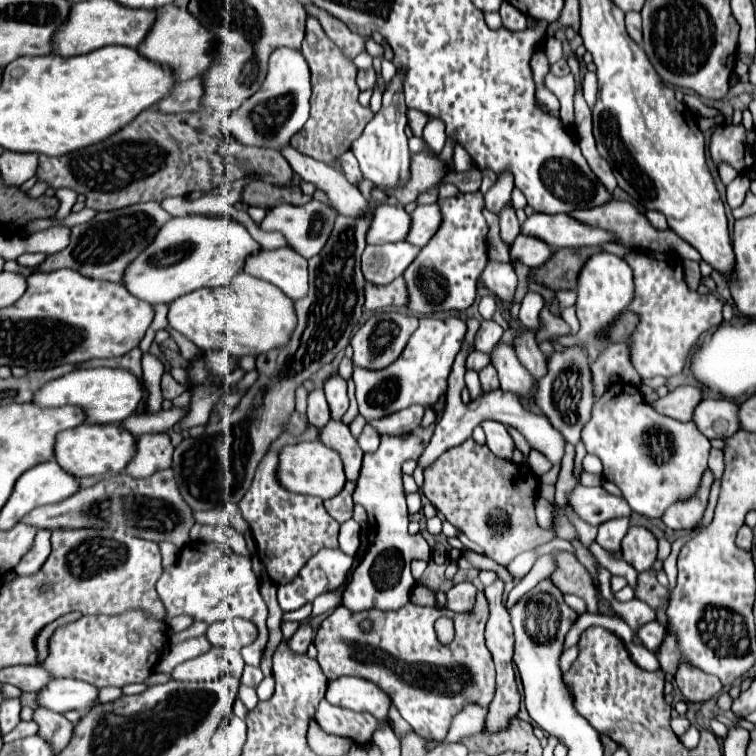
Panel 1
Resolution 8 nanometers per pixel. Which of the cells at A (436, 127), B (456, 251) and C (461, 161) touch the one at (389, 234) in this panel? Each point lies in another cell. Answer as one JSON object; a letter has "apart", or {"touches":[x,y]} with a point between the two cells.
{"A":"apart","B":"apart","C":"apart"}

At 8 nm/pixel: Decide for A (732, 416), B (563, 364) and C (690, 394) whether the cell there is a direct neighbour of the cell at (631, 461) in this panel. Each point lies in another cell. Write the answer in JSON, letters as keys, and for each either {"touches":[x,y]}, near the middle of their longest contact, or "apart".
{"A":{"touches":[701,432]},"B":{"touches":[582,429]},"C":{"touches":[656,410]}}

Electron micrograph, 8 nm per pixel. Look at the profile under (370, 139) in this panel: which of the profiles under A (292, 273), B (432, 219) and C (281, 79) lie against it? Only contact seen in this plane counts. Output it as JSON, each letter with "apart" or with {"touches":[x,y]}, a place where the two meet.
{"A":"apart","B":"apart","C":"apart"}

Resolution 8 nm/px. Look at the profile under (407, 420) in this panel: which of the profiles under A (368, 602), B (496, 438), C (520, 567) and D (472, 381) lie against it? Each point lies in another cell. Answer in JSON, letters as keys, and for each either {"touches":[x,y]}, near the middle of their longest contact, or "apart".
{"A":{"touches":[399,434]},"B":"apart","C":"apart","D":"apart"}

